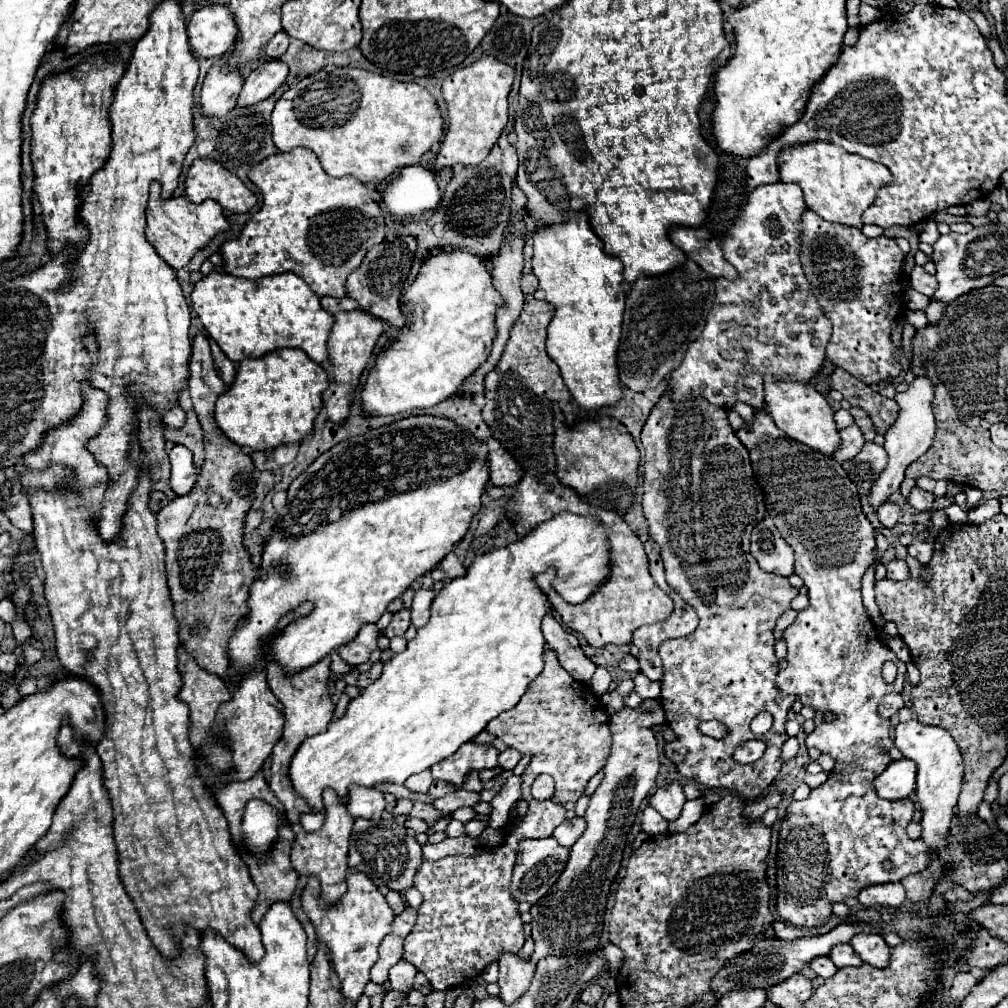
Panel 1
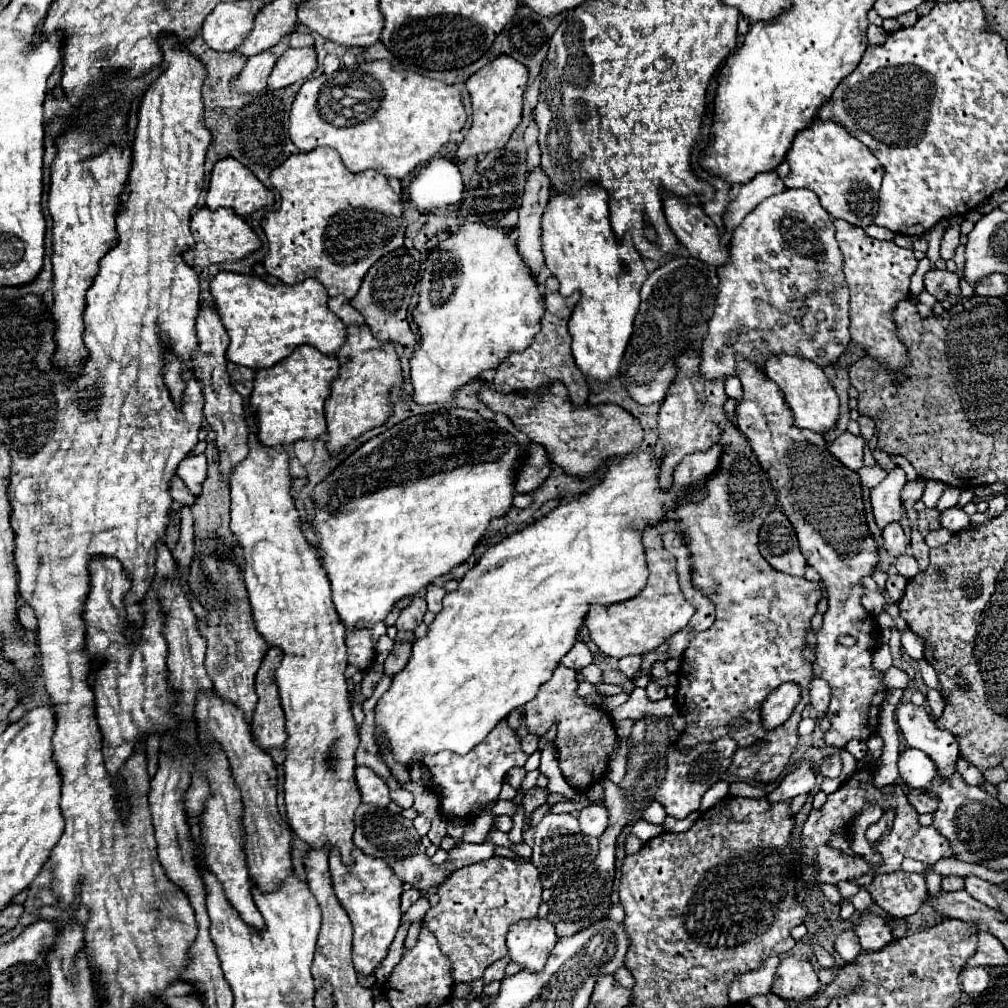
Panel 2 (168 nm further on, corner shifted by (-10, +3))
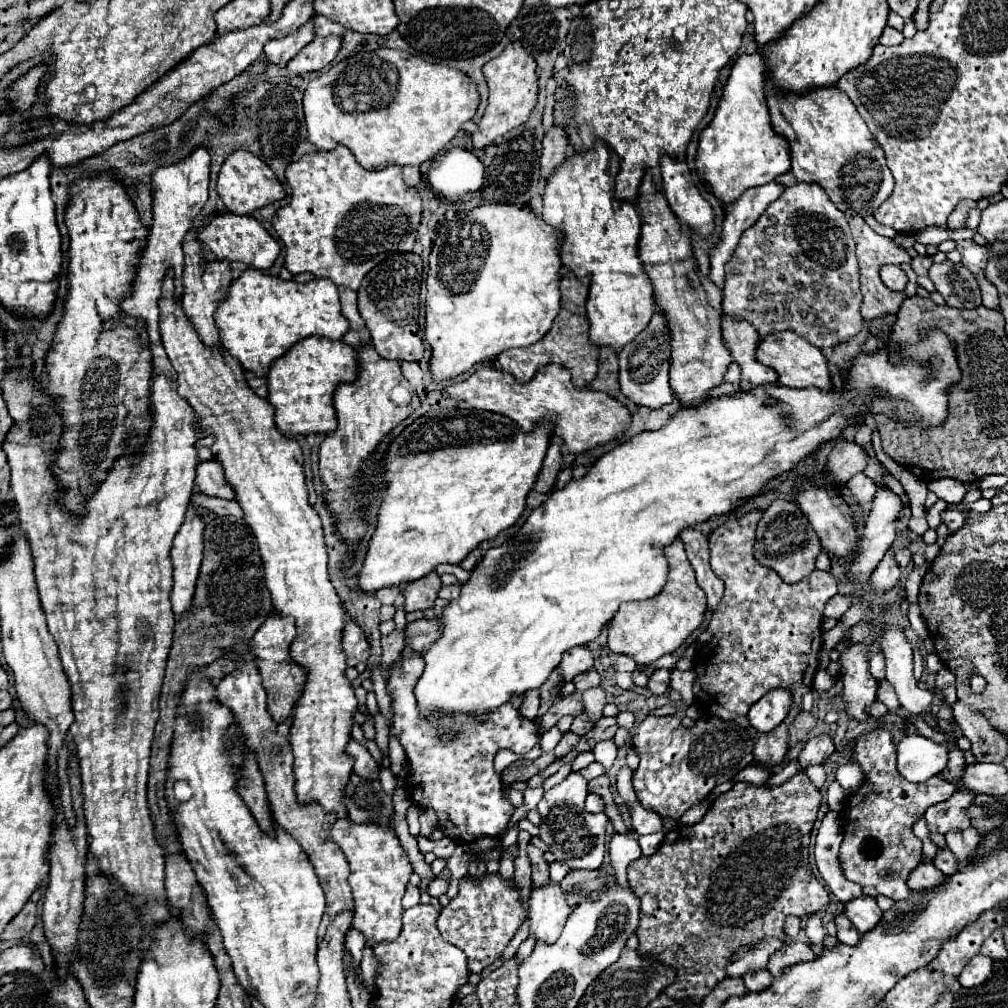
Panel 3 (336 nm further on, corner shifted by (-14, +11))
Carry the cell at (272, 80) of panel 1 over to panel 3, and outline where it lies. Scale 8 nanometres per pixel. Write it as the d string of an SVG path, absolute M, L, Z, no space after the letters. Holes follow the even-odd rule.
M328 35L328 37L314 37L306 49L302 49L294 59L288 61L286 69L290 73L308 73L308 71L320 71L326 67L340 49L340 37Z

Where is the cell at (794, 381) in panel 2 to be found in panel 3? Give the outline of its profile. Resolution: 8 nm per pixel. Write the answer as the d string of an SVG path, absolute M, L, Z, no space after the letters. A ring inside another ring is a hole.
M782 331L778 335L768 335L764 341L760 341L756 359L760 363L772 367L778 373L778 383L782 383L786 387L818 387L822 391L834 389L824 353L818 347L814 347L812 343L804 341L794 331Z

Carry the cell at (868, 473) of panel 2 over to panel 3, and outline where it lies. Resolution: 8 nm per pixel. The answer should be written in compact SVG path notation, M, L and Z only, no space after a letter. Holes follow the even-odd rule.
M858 473L858 475L854 475L854 477L846 483L846 487L852 491L854 501L862 505L864 515L868 515L872 497L874 497L874 493L876 493L876 483L874 483L874 479L866 477L866 473Z

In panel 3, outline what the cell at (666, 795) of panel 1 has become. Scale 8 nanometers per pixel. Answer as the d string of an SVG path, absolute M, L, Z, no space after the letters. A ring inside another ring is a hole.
M648 715L636 729L632 737L632 747L640 759L638 769L632 775L634 791L642 805L658 811L662 817L680 819L690 807L698 805L716 785L730 781L738 771L754 761L752 757L752 739L744 727L738 723L724 723L722 719L700 719L692 729L684 729L678 717L656 717ZM722 739L730 739L730 745L720 743Z

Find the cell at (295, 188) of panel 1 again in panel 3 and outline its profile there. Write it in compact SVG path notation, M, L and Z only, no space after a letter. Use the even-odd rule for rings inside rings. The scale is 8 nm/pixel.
M336 145L332 151L314 151L286 167L286 183L292 189L288 205L280 207L272 217L272 227L286 247L284 267L296 273L312 273L328 277L336 285L356 291L364 275L392 253L412 251L416 227L422 217L422 199L414 187L402 181L402 167L388 165L382 169L364 169L350 149Z

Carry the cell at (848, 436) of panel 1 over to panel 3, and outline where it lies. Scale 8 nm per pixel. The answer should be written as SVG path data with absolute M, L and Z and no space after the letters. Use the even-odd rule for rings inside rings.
M840 439L828 457L828 471L834 481L846 483L856 473L864 471L868 465L868 455L862 453L862 447L854 441Z

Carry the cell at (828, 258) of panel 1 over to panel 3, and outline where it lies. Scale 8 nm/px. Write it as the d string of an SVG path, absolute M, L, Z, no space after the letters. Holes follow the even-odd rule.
M852 217L850 221L850 231L852 231L852 237L856 241L856 257L858 257L858 265L860 265L860 289L862 289L862 307L860 307L860 313L862 313L862 319L864 321L874 321L878 317L886 317L886 315L892 315L898 311L900 303L904 297L910 297L916 293L916 273L912 271L910 267L910 261L912 257L908 255L906 249L902 249L900 245L896 245L894 239L888 239L888 237L882 237L878 233L874 233L866 221L862 217ZM884 265L896 265L900 267L906 275L908 275L908 285L904 291L890 291L882 279L880 279L880 267Z

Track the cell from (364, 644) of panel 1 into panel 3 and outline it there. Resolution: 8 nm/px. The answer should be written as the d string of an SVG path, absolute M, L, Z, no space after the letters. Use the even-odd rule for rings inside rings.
M348 621L344 627L344 637L342 637L342 649L348 657L348 665L358 665L358 663L366 663L370 657L370 643L366 633L354 623Z

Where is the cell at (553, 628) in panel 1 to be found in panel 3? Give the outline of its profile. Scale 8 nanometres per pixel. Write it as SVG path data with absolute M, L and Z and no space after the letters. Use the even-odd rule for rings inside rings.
M588 647L568 649L568 651L562 655L562 663L560 663L562 677L564 677L566 681L570 681L570 679L576 677L578 673L588 671L592 665L594 665L594 655L592 655L592 651L590 651Z

